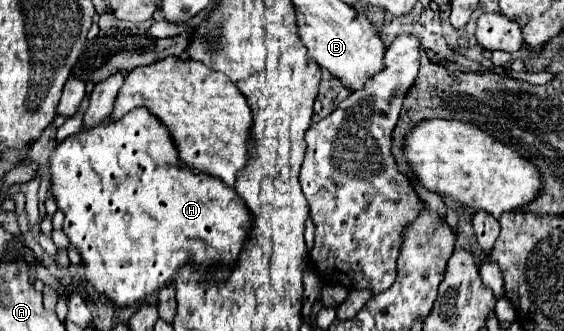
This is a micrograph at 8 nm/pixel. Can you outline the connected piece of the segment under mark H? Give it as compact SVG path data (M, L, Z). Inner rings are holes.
M135 108L133 112L129 112L129 116L121 118L121 120L105 120L95 124L93 128L85 128L73 136L67 136L65 140L57 142L49 160L49 176L51 176L51 192L53 198L57 202L57 208L65 214L65 222L63 222L63 232L67 234L69 242L79 250L83 264L85 264L85 276L87 282L105 298L109 298L115 306L133 306L137 304L143 296L161 290L167 284L173 284L177 272L185 266L193 266L193 272L197 272L199 276L211 276L215 282L225 282L231 274L231 270L235 268L239 254L245 248L245 240L249 238L249 232L253 228L253 214L249 212L249 208L245 208L245 202L237 196L237 192L229 186L223 184L221 178L197 172L193 174L193 170L177 156L177 144L173 144L173 140L169 140L169 132L165 132L165 128L161 128L161 124L157 124L157 116L149 116L149 112L145 112L145 108Z

